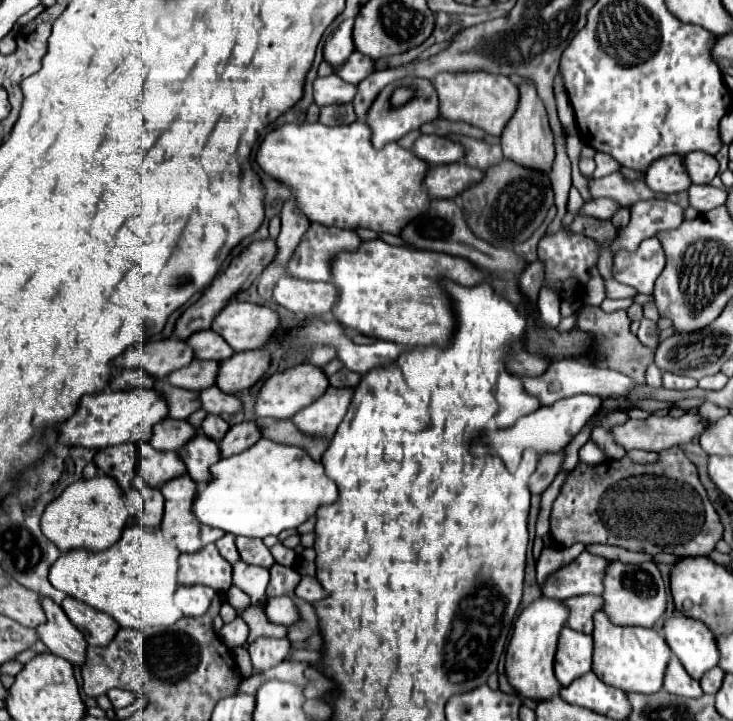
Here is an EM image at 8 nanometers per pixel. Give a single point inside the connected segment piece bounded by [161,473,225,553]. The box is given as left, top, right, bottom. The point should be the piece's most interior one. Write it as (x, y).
(180, 527)

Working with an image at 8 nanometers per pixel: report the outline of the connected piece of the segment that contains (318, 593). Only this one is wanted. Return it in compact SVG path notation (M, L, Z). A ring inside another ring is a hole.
M305 575L305 577L301 577L301 583L297 585L295 595L301 597L301 599L305 599L305 601L309 601L309 603L313 603L313 601L323 599L325 597L325 591L323 591L321 583L315 577L307 577Z

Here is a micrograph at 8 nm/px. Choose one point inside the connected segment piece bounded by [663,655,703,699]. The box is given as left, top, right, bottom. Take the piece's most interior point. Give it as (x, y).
(677, 681)

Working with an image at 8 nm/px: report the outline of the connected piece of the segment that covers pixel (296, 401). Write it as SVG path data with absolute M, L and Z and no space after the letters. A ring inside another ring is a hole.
M303 363L303 365L297 365L297 367L285 369L281 373L271 375L263 383L263 387L261 387L259 395L257 395L257 405L255 405L257 415L259 417L275 417L275 419L291 419L297 411L305 409L315 399L319 399L325 393L327 387L329 387L329 379L321 371L321 367Z

